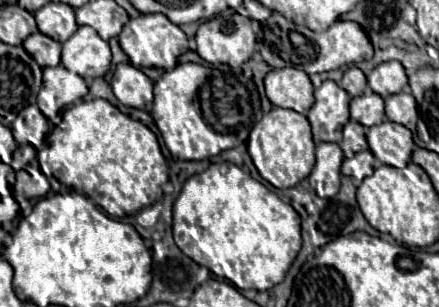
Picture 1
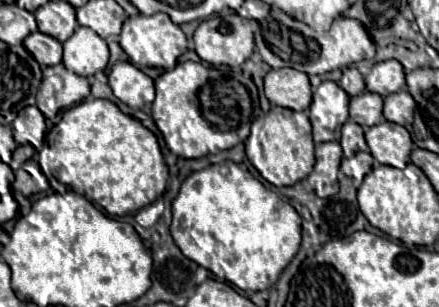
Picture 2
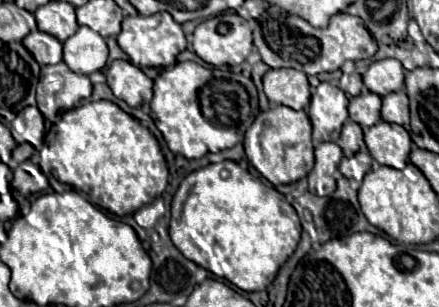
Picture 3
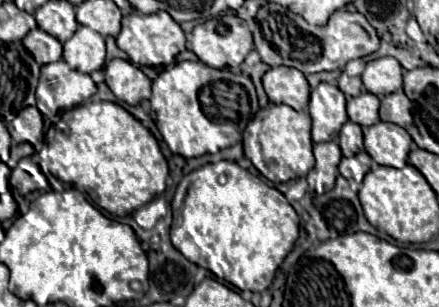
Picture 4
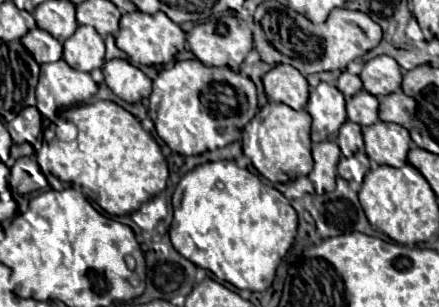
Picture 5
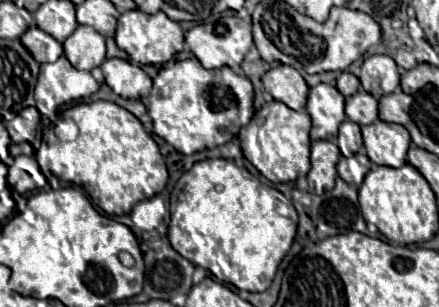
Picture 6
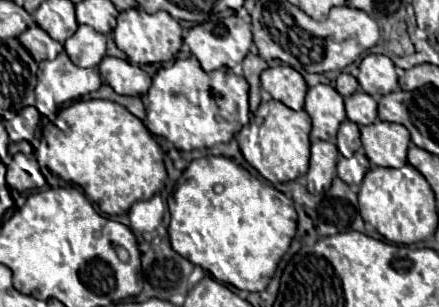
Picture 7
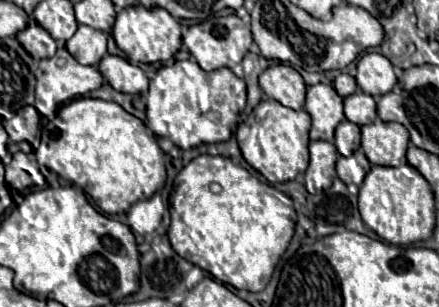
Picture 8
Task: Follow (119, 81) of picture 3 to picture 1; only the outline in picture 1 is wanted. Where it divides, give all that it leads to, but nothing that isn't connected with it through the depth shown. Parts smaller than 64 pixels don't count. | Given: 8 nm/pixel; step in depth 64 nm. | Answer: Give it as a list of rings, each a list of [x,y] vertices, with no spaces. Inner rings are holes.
[[[118,64],[110,86],[124,106],[144,108],[152,100],[152,80],[132,64]]]

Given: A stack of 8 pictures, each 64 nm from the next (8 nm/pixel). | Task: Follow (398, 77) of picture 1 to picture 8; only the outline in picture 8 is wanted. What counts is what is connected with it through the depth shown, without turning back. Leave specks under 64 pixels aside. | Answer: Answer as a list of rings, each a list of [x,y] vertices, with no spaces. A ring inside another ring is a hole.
[[[364,54],[358,60],[356,82],[370,96],[382,96],[382,94],[386,94],[394,88],[396,74],[394,74],[392,64],[386,56],[382,56],[382,54]]]

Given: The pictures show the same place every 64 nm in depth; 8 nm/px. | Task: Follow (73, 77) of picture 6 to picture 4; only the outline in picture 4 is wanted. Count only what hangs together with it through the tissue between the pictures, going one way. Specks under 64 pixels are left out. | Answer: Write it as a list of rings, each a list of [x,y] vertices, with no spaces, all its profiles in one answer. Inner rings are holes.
[[[64,60],[42,66],[40,84],[36,88],[38,110],[52,122],[58,110],[70,110],[82,102],[88,102],[96,94],[96,84],[90,74],[72,70]]]

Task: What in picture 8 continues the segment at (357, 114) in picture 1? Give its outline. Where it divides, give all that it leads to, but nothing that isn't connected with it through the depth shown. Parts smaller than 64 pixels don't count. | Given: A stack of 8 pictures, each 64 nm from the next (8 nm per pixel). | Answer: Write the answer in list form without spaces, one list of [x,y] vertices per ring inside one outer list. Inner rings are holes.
[[[362,90],[354,92],[352,96],[346,96],[344,98],[344,116],[358,126],[370,124],[376,118],[374,98],[370,94],[364,94]]]

